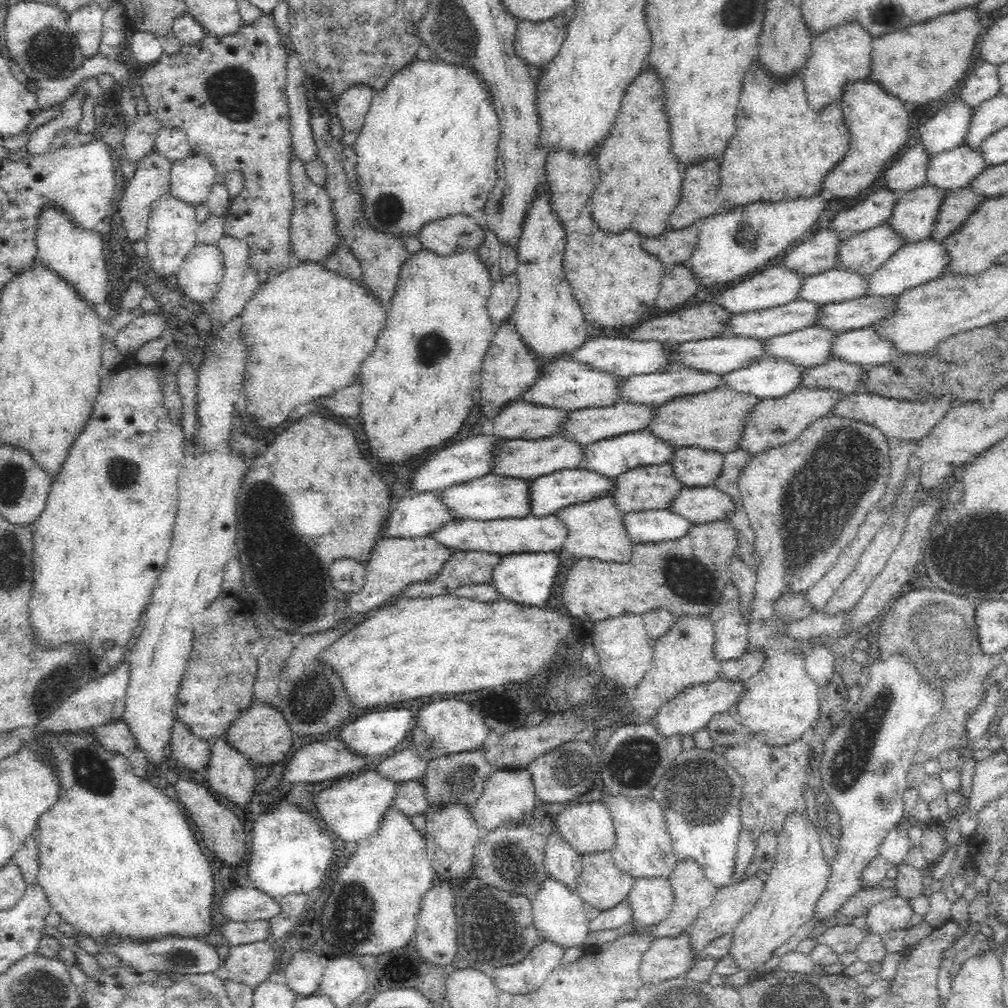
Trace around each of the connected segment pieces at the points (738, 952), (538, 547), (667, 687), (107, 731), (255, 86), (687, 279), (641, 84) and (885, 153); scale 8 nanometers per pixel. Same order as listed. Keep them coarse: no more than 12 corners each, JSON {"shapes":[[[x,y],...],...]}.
{"shapes":[[[790,814],[758,903],[732,930],[759,979],[830,878],[816,827]],[[555,514],[454,519],[431,534],[460,551],[560,552]],[[708,616],[677,617],[653,642],[630,713],[652,721],[685,688],[714,680]],[[122,720],[89,732],[104,750],[124,755],[137,746]],[[271,13],[162,53],[147,116],[244,175],[224,234],[292,268],[285,45]],[[685,265],[661,279],[656,309],[686,305],[698,285]],[[645,69],[594,153],[592,218],[660,236],[683,172]],[[870,79],[847,84],[850,148],[823,190],[852,200],[906,144],[910,114]]]}

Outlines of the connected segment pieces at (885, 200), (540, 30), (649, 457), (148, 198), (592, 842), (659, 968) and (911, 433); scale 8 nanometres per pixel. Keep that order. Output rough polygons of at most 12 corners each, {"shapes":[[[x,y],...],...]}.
{"shapes":[[[886,186],[841,210],[830,226],[859,233],[884,224],[901,192]],[[517,22],[514,50],[533,72],[557,56],[565,27]],[[648,429],[587,445],[581,468],[617,477],[668,464],[678,446]],[[170,160],[138,163],[117,209],[130,242],[145,238],[150,206],[168,193]],[[601,801],[575,802],[547,836],[578,854],[610,851],[614,822]],[[689,933],[658,937],[642,955],[642,982],[661,983],[695,963]],[[844,395],[836,415],[866,422],[890,439],[928,435],[949,398],[900,401]]]}

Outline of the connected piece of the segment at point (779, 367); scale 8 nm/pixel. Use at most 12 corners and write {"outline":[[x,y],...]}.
{"outline":[[779,356],[723,376],[723,384],[782,398],[802,386],[802,366]]}

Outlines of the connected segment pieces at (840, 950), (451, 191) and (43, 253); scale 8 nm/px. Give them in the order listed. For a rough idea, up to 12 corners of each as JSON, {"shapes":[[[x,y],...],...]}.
{"shapes":[[[828,926],[818,938],[839,955],[855,952],[868,930]],[[415,58],[353,144],[386,235],[482,210],[501,128],[471,70]],[[48,207],[37,260],[94,311],[108,304],[102,235]]]}

